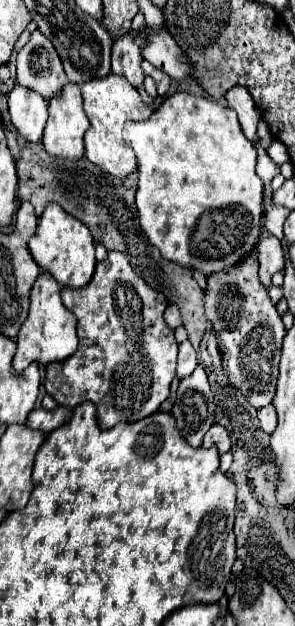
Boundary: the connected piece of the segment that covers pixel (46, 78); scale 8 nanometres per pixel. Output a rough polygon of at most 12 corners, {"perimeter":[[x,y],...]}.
{"perimeter":[[38,29],[20,49],[16,81],[50,99],[68,83]]}

